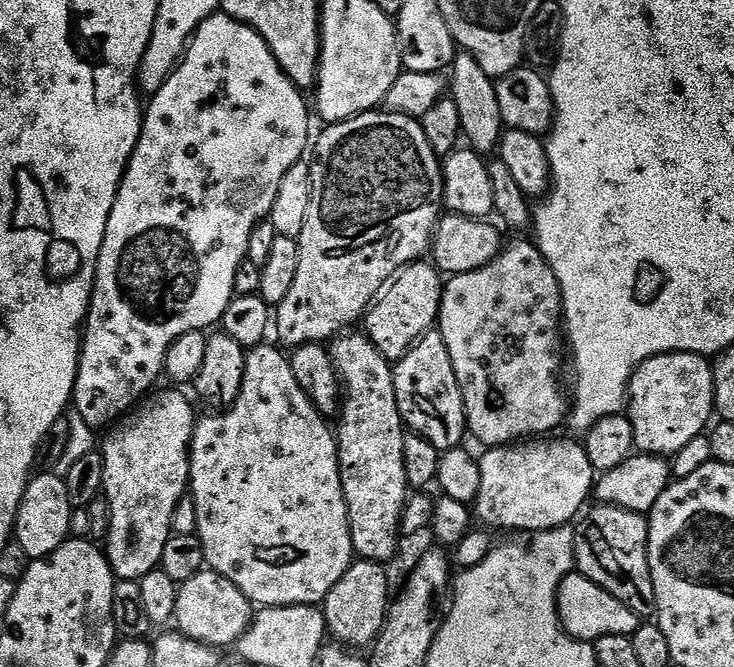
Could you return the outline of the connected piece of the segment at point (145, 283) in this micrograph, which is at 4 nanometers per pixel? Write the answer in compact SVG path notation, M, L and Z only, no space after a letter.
M217 14L202 22L176 71L151 97L152 105L149 108L147 105L142 116L140 141L137 142L136 152L124 170L120 193L116 196L108 219L102 250L96 263L96 284L92 288L92 303L88 306L86 327L82 332L80 368L76 371L74 410L91 428L101 430L115 425L153 391L152 383L158 378L161 379L164 359L170 346L175 340L182 338L182 334L204 332L211 324L219 325L223 321L226 310L234 299L234 274L238 274L238 266L248 255L250 234L261 220L271 217L274 198L278 198L278 186L282 186L286 170L290 170L290 166L297 164L305 155L304 147L308 144L308 108L300 96L303 96L301 89L297 88L292 79L280 69L280 64L274 58L268 43L250 25L241 24L239 20L234 20L230 16Z

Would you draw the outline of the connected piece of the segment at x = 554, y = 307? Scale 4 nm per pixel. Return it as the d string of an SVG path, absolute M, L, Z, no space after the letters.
M516 238L512 245L505 247L495 260L489 262L473 272L452 276L445 283L444 297L440 303L440 318L438 331L446 342L446 350L450 350L450 362L454 362L454 374L458 378L458 386L462 390L464 399L464 413L468 419L467 431L476 440L484 443L485 449L503 448L515 445L517 442L527 441L529 438L544 438L552 432L560 423L565 423L570 412L570 400L564 397L564 364L566 368L566 332L562 327L564 315L564 299L560 293L560 283L554 274L554 270L546 262L546 258L540 252L539 247L531 239Z

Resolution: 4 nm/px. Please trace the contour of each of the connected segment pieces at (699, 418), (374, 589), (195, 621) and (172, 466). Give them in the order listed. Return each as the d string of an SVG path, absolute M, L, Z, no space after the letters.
M669 352L647 359L636 368L629 380L630 419L635 447L641 453L671 458L709 427L716 390L715 369L707 360L701 353Z
M357 559L338 578L334 590L322 605L324 623L327 631L337 636L341 645L352 650L364 650L367 646L375 645L380 639L390 611L390 599L388 600L390 585L385 572L385 565L374 560Z
M205 570L190 578L190 582L179 585L179 590L174 624L180 635L217 650L224 650L227 644L239 645L253 622L254 605L238 586L234 586L234 582L217 572Z
M157 391L149 395L102 440L103 495L108 498L109 515L106 555L112 575L117 580L140 581L146 574L159 569L162 550L172 535L174 510L190 488L190 453L198 412L192 409L191 402L180 393L183 391L172 391L176 392Z

